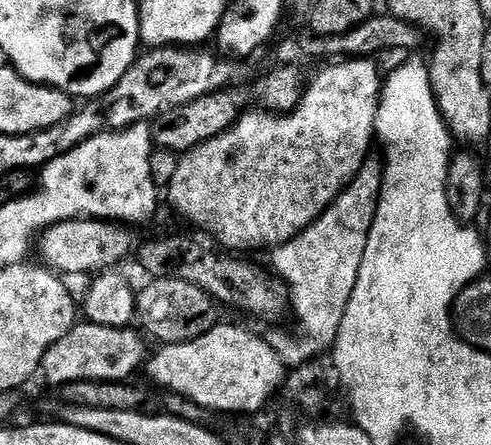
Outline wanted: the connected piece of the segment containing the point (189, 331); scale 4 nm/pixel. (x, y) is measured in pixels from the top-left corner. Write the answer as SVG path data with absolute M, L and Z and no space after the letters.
M159 278L151 279L148 286L137 293L136 315L137 321L144 326L143 331L149 337L156 337L163 345L174 345L176 343L191 342L199 339L200 336L212 332L212 328L219 325L218 310L220 303L215 300L208 292L204 292L198 285L188 284L179 278Z

